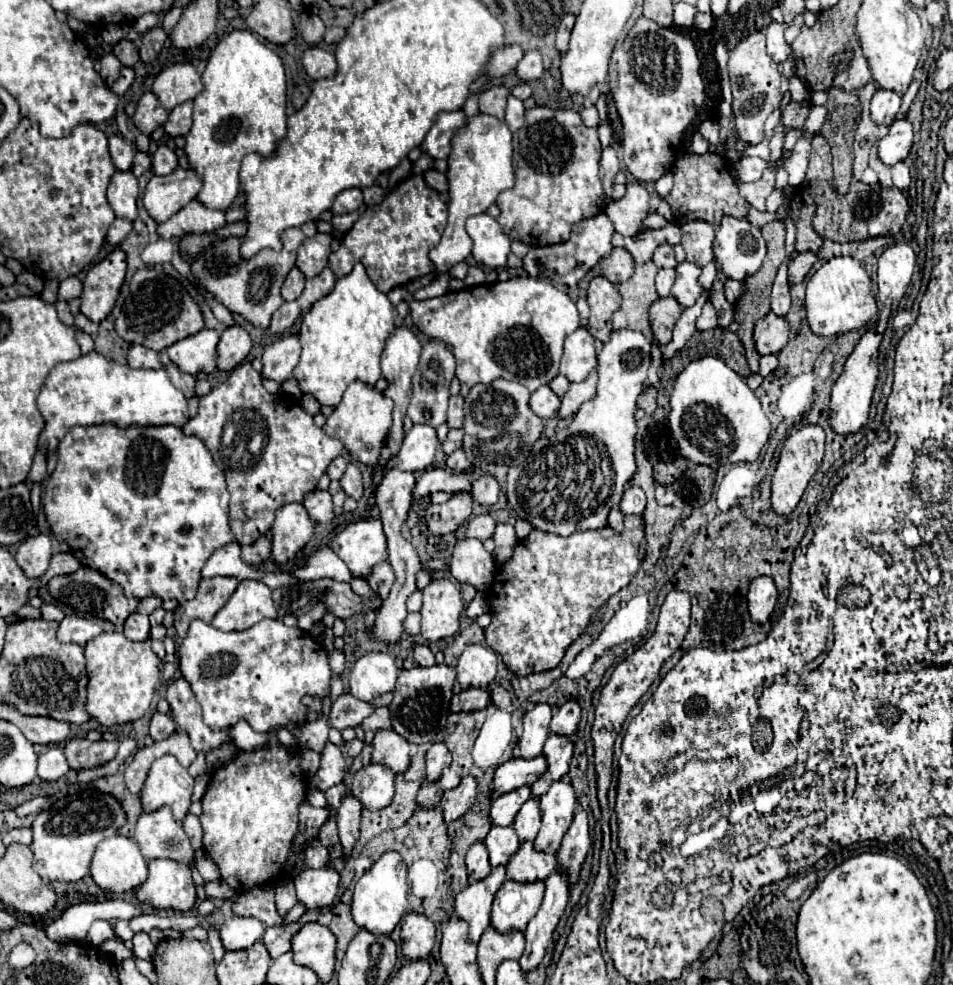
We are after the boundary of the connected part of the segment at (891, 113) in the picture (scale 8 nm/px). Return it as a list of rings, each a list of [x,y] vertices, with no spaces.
[[[877,90],[871,98],[871,120],[875,124],[891,126],[901,106],[901,96],[893,90]]]

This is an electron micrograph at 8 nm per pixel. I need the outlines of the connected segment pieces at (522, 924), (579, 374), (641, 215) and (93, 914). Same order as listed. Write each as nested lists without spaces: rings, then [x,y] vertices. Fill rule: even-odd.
[[[505,880],[493,900],[491,926],[501,934],[513,930],[523,932],[527,928],[527,922],[537,914],[543,900],[543,892],[543,882],[519,884],[513,880]]]
[[[577,328],[567,338],[561,360],[561,374],[571,382],[583,382],[587,380],[595,364],[595,338],[585,328]]]
[[[633,182],[627,186],[627,194],[621,200],[607,204],[605,214],[613,222],[615,232],[633,236],[641,230],[643,220],[649,214],[649,192],[643,184]]]
[[[105,900],[105,902],[85,902],[67,908],[61,918],[47,926],[47,936],[55,942],[83,942],[91,922],[95,920],[129,920],[139,916],[133,904],[125,900]]]

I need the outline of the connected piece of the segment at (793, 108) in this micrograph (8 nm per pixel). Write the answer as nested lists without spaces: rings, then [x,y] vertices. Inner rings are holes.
[[[791,100],[787,104],[787,108],[783,110],[783,120],[781,120],[785,132],[789,132],[793,128],[801,128],[803,120],[807,118],[807,114],[809,114],[809,104],[807,102],[795,102],[795,100]]]

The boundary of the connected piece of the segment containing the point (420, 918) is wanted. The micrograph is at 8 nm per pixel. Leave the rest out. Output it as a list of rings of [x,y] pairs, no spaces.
[[[407,914],[401,922],[401,954],[407,960],[427,958],[435,944],[435,924],[423,914]]]

